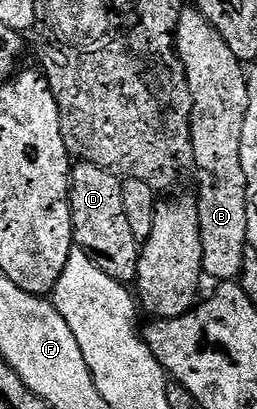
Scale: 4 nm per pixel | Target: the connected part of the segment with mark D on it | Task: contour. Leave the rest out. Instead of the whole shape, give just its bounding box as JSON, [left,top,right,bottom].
[69,160,141,286]

